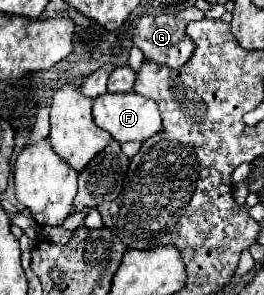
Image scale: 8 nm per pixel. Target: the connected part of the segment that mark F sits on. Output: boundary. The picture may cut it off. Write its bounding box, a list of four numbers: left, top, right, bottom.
[92,92,160,142]

